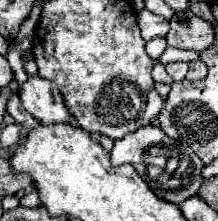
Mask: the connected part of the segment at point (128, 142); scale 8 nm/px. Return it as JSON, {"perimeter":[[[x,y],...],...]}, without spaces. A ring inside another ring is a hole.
{"perimeter":[[[143,126],[137,132],[129,132],[127,136],[113,142],[113,150],[109,152],[111,164],[121,166],[121,164],[129,162],[145,179],[147,173],[146,166],[143,164],[143,154],[149,146],[157,146],[157,144],[163,144],[163,146],[169,144],[169,136],[163,134],[163,130],[159,126]]]}

